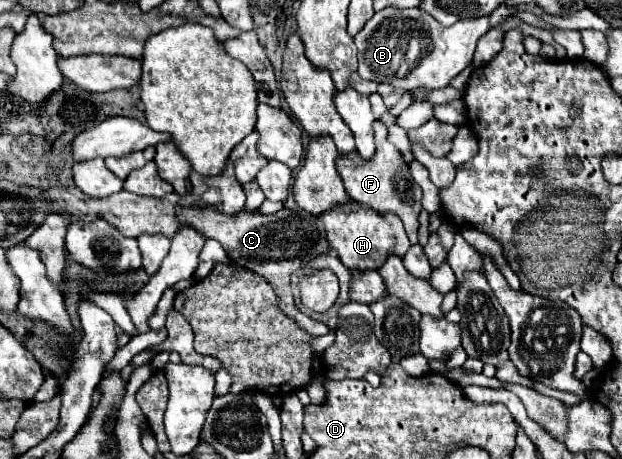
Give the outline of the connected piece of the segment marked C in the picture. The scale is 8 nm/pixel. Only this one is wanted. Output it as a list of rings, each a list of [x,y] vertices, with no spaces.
[[[179,207],[177,217],[181,219],[181,223],[191,227],[201,227],[203,235],[217,239],[231,257],[231,261],[237,261],[239,265],[249,267],[251,271],[263,275],[277,291],[285,315],[301,323],[303,329],[307,329],[315,337],[329,333],[327,325],[303,315],[295,307],[291,295],[291,275],[303,271],[309,259],[323,253],[331,253],[331,247],[325,239],[325,225],[321,223],[319,217],[313,217],[301,209],[281,209],[279,213],[273,215],[261,215],[249,211],[239,211],[237,215],[225,215],[217,211],[217,207]]]

